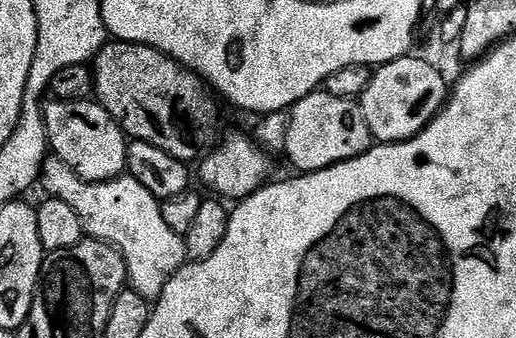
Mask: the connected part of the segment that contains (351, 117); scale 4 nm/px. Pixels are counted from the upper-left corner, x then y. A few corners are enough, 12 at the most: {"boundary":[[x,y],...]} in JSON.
{"boundary":[[321,89],[290,109],[283,154],[297,172],[366,153],[355,99]]}

